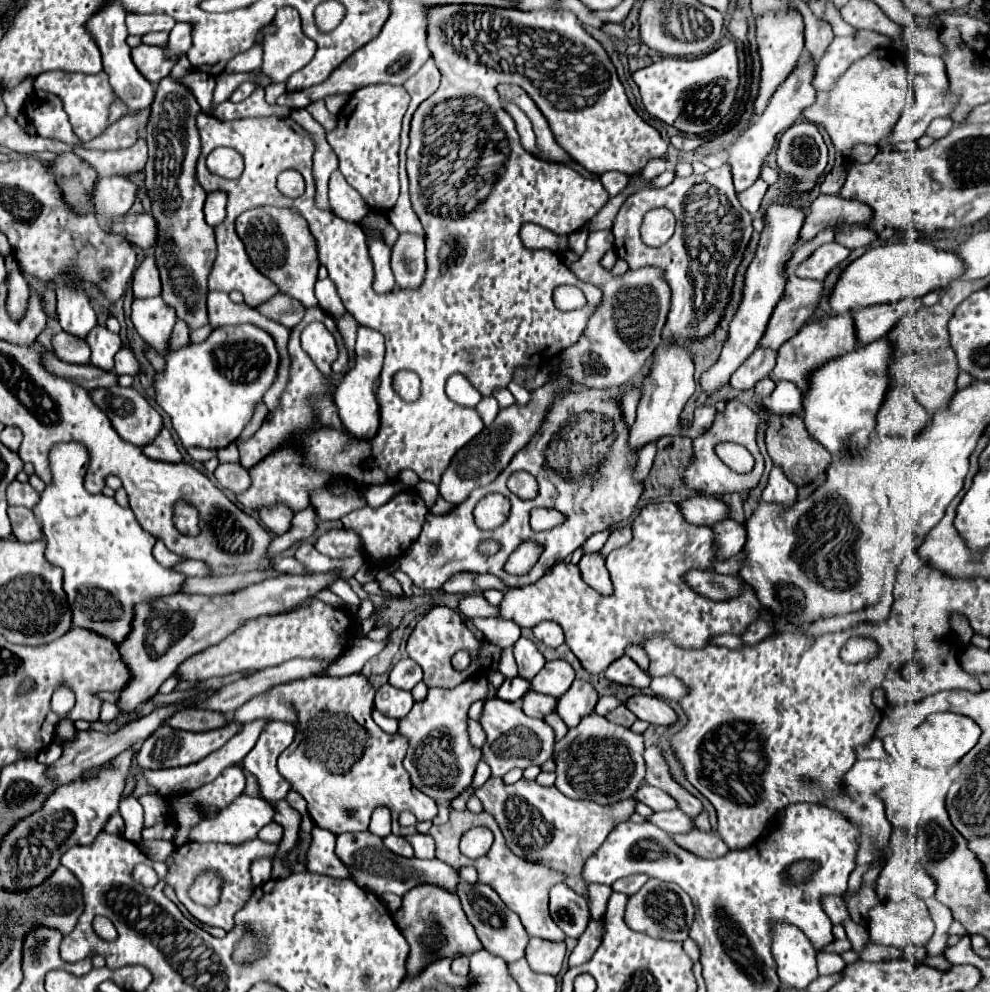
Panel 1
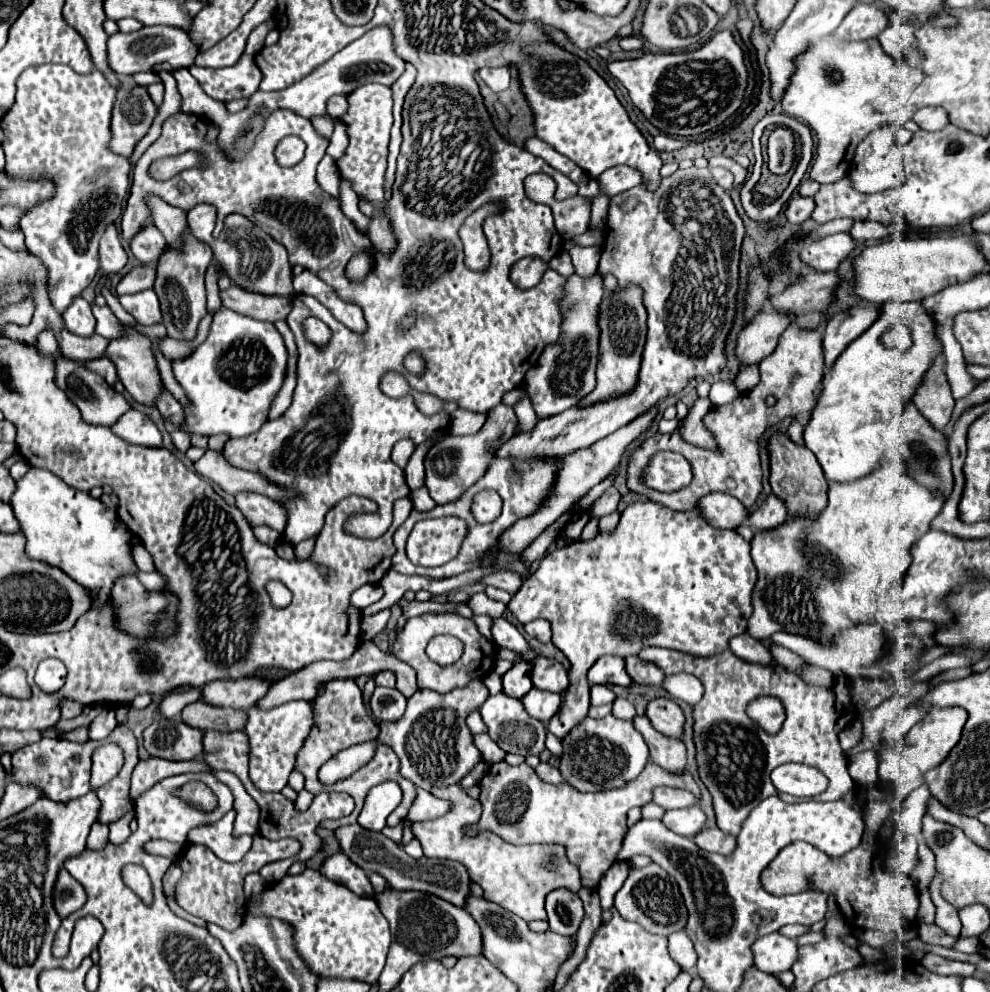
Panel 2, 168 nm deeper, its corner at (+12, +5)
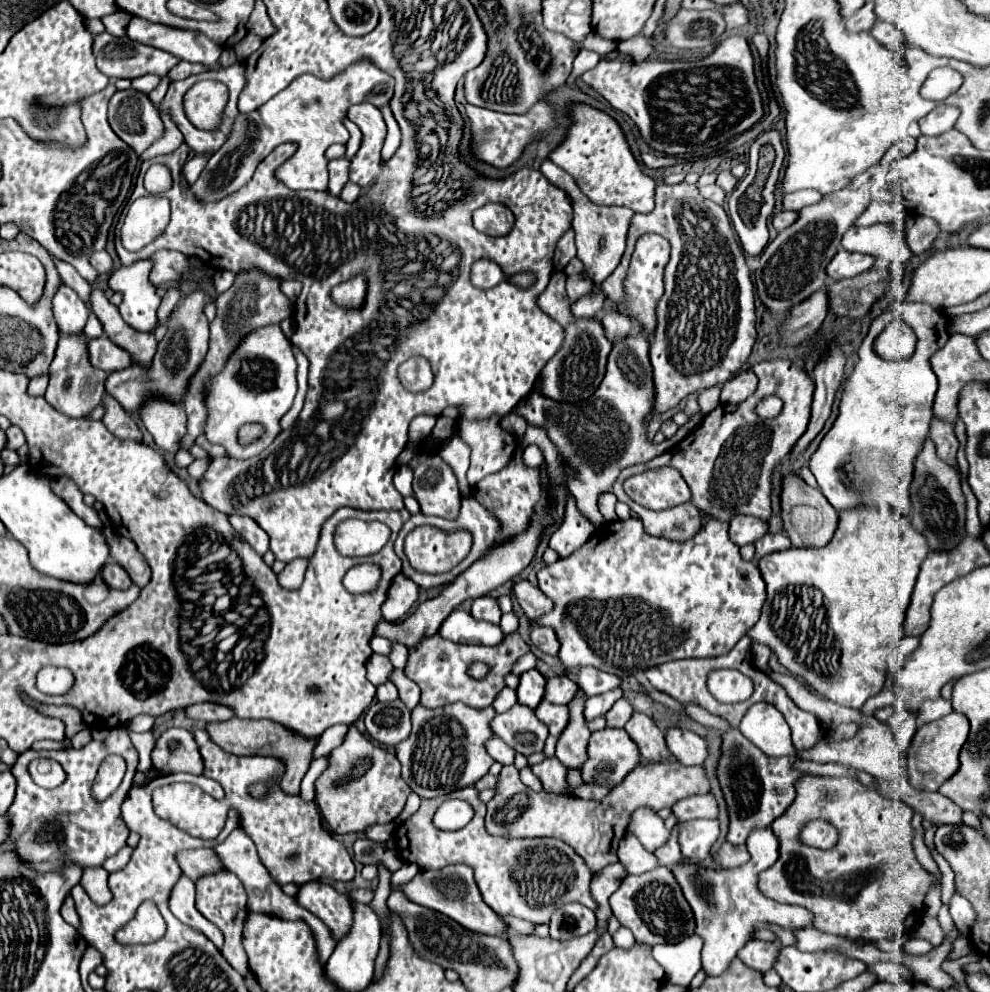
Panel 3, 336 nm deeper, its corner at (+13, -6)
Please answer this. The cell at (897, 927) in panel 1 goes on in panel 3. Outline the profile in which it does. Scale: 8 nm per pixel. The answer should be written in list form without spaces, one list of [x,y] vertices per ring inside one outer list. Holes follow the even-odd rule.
[[[805,777],[797,783],[797,799],[793,807],[781,815],[781,819],[773,821],[773,831],[781,839],[781,855],[777,863],[759,875],[759,891],[777,901],[789,905],[801,905],[815,915],[815,927],[847,937],[847,939],[865,939],[865,941],[881,941],[893,939],[901,933],[913,931],[917,921],[923,915],[923,897],[929,889],[931,875],[917,863],[913,853],[913,827],[911,827],[913,809],[903,801],[895,801],[889,797],[881,797],[877,791],[869,791],[855,783],[853,777]],[[809,819],[829,819],[839,831],[841,839],[833,851],[819,851],[813,847],[805,847],[797,843],[797,831]]]

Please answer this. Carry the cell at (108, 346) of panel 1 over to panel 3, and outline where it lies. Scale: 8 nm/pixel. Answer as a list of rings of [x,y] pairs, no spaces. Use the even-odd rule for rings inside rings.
[[[61,285],[53,297],[53,315],[63,335],[83,335],[87,323],[87,307],[67,285]]]

